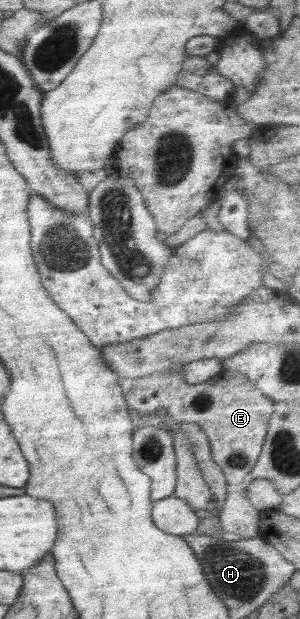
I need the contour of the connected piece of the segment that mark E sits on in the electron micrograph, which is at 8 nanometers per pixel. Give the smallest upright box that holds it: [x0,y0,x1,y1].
[118,371,275,484]

